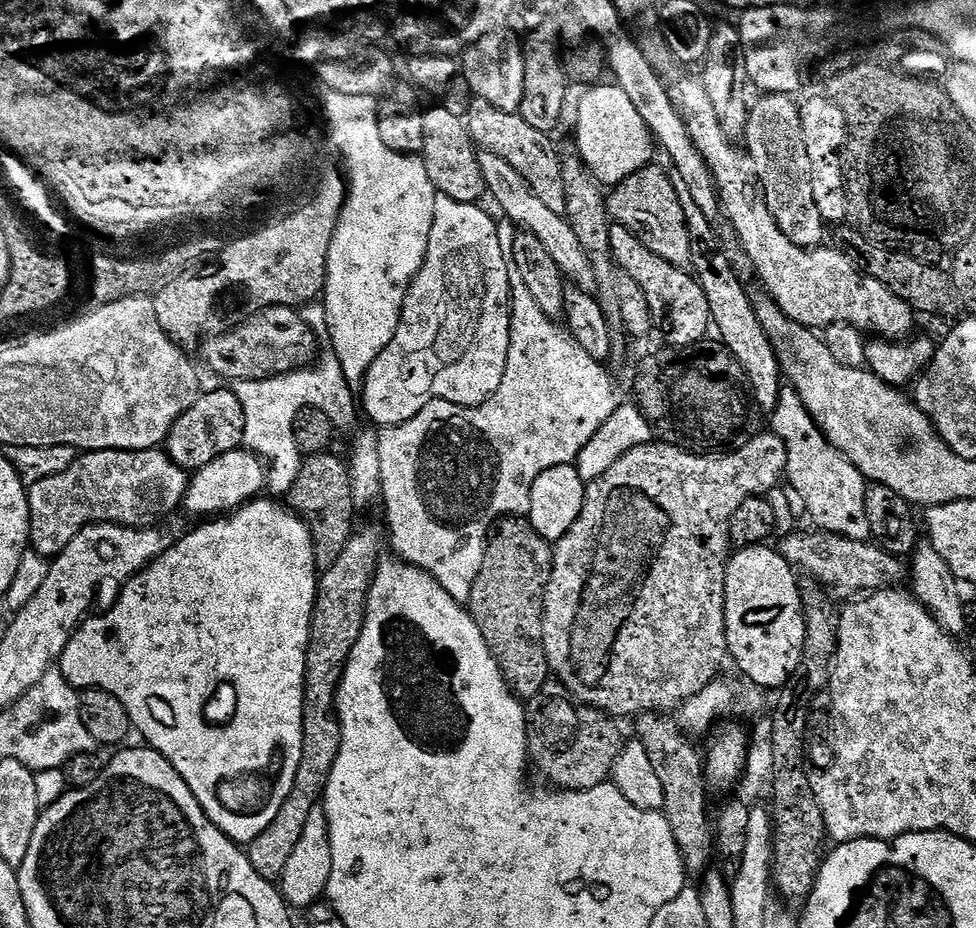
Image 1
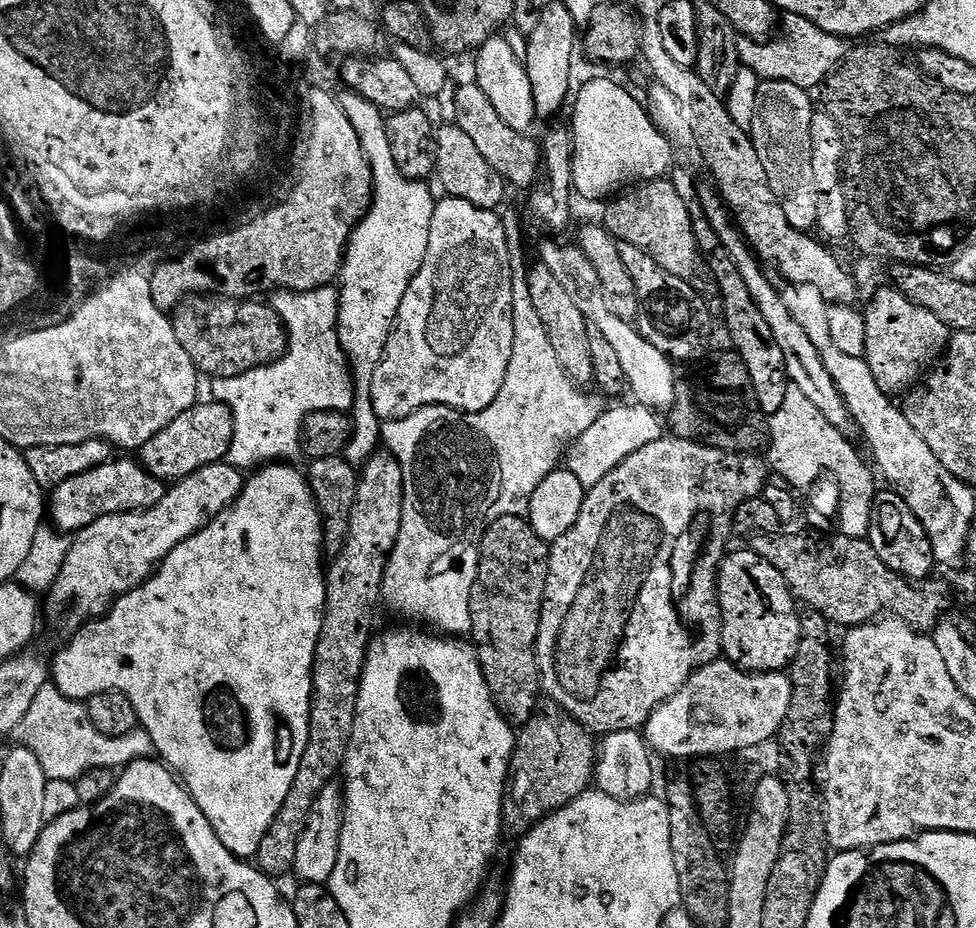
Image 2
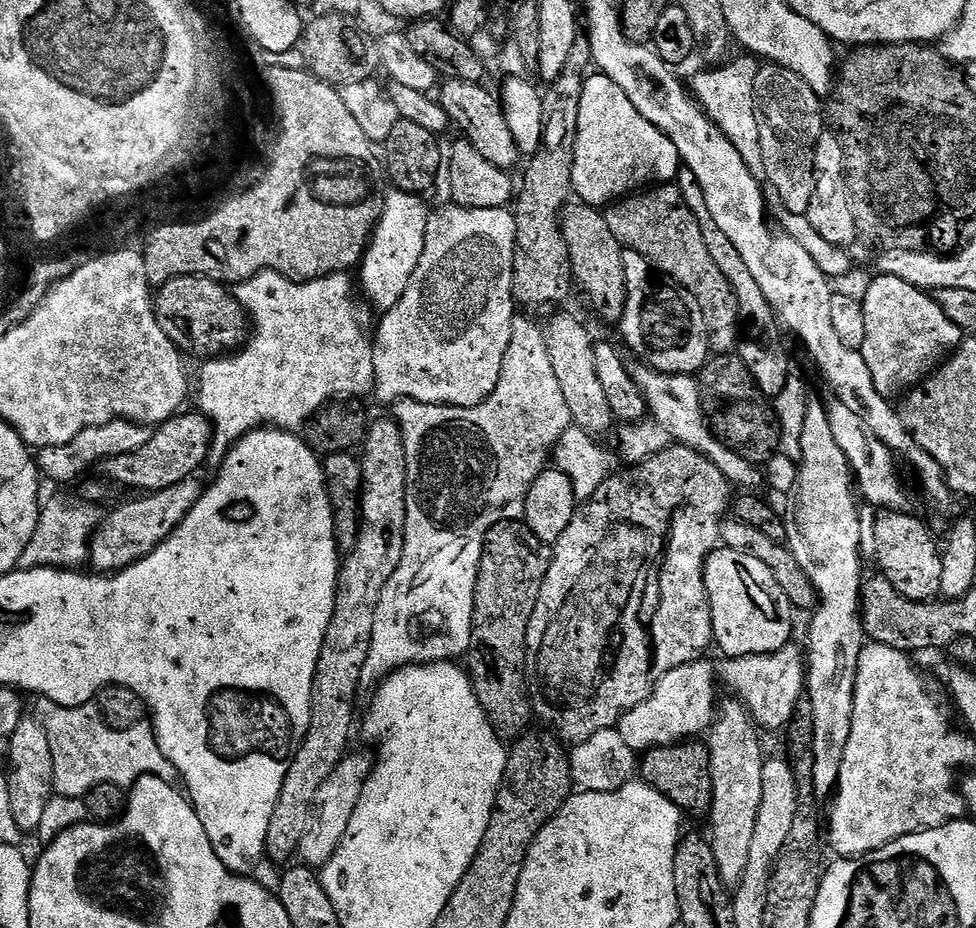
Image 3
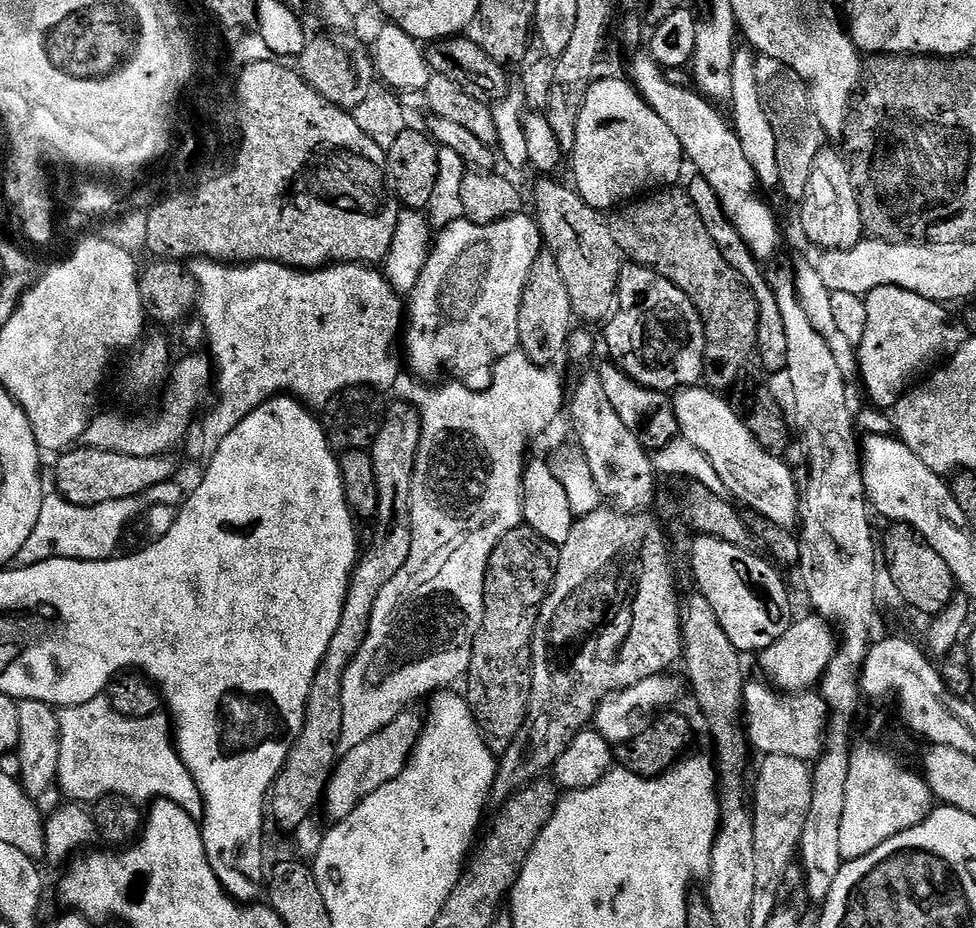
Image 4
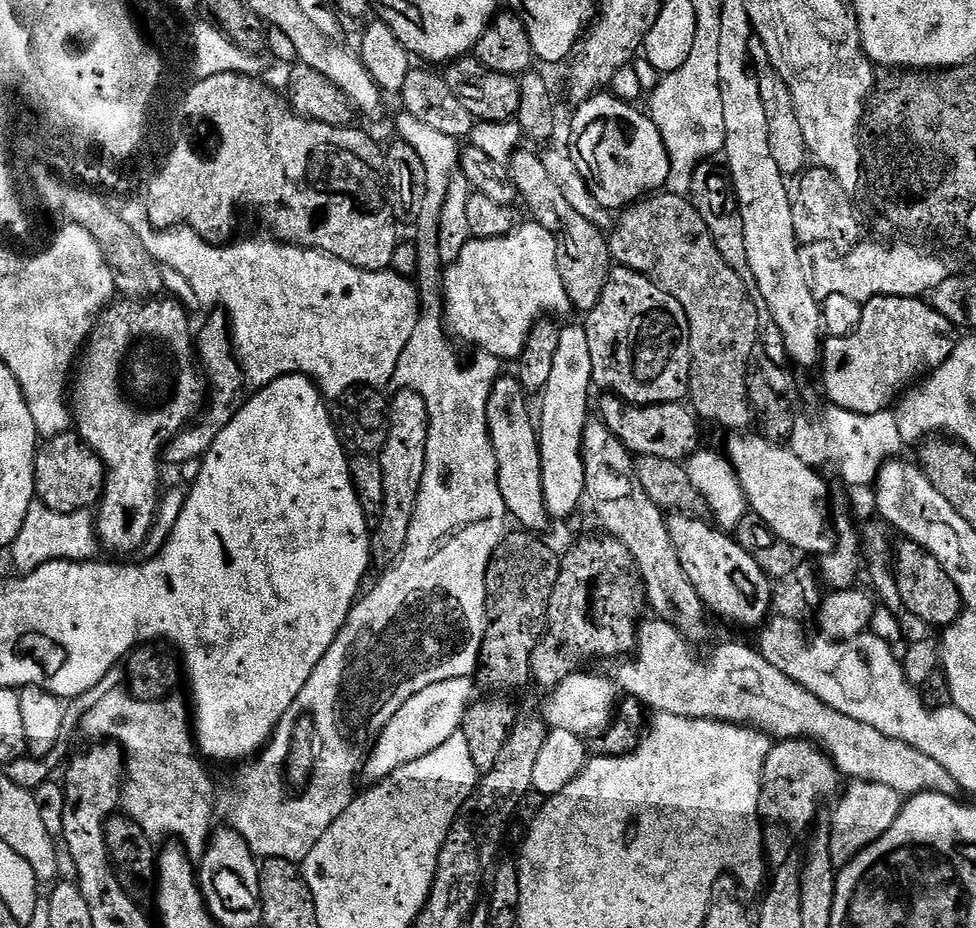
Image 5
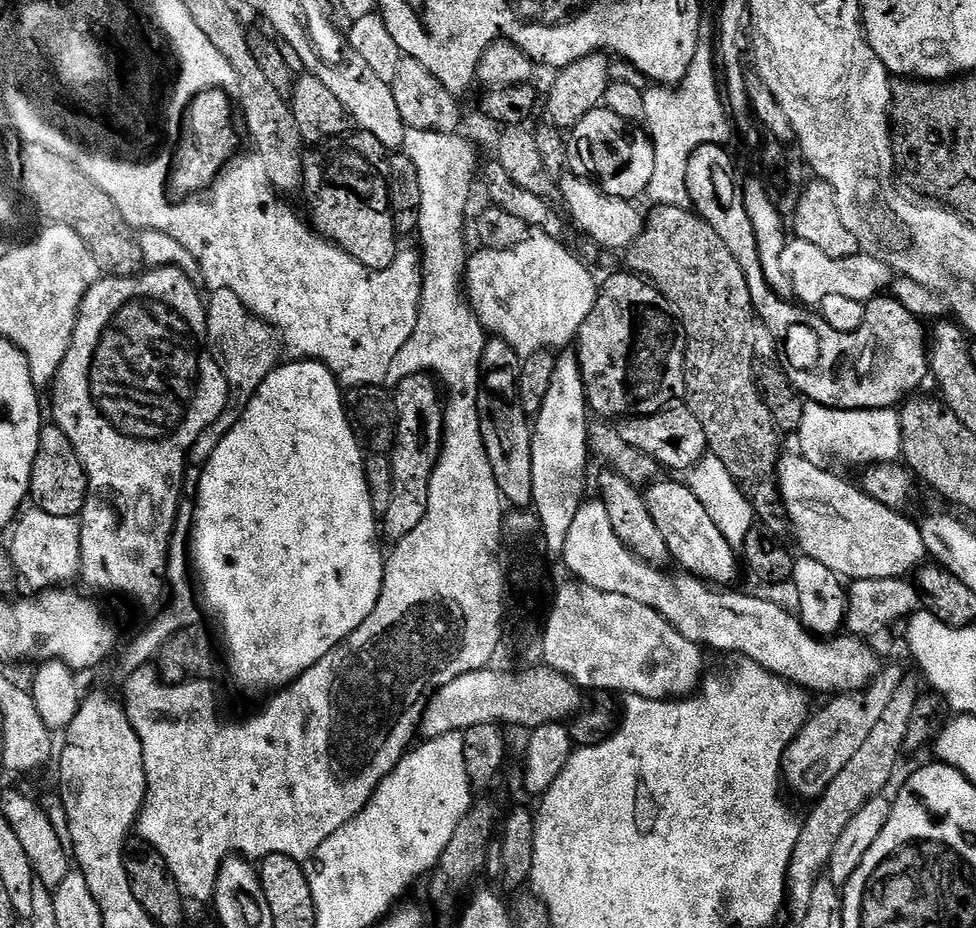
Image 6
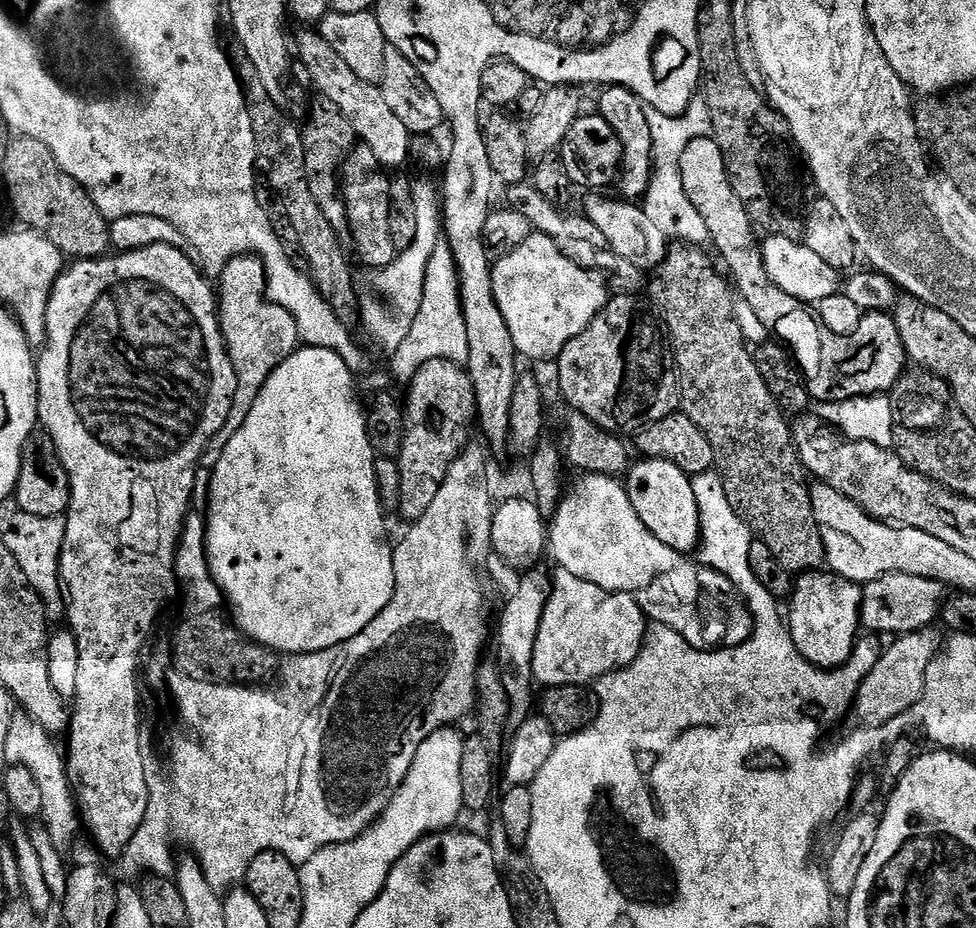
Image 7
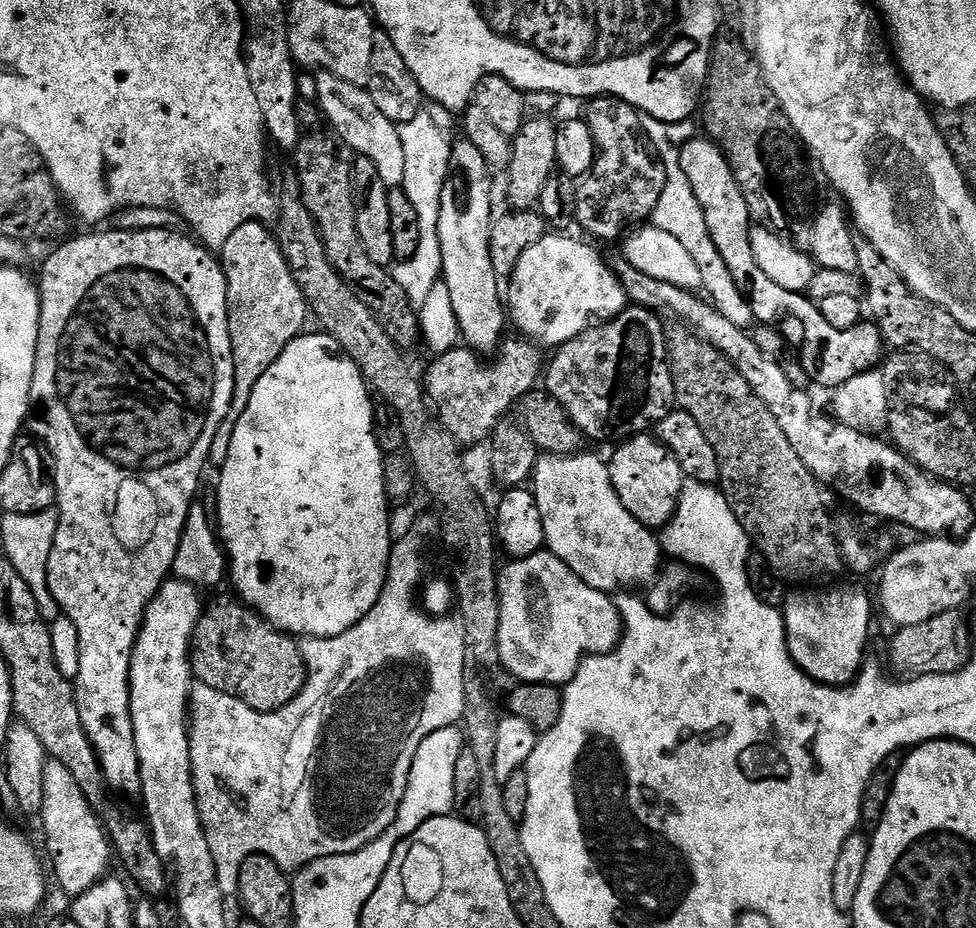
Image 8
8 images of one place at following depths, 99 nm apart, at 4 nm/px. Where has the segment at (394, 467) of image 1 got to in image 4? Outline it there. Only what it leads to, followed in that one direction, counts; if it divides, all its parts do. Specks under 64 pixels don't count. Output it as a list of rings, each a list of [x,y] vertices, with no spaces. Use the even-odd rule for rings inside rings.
[[[517,350],[506,354],[506,358],[502,358],[496,363],[496,367],[492,369],[492,385],[484,392],[475,392],[459,382],[444,384],[441,388],[432,388],[436,386],[429,386],[427,383],[417,382],[412,378],[404,378],[399,381],[399,391],[404,391],[401,392],[403,399],[416,409],[422,426],[422,434],[418,442],[418,458],[414,462],[412,493],[410,494],[410,506],[412,507],[410,558],[406,558],[406,566],[402,566],[402,570],[398,570],[398,574],[394,574],[394,578],[390,578],[390,582],[386,582],[386,586],[382,586],[382,594],[378,594],[378,598],[374,602],[374,610],[370,614],[370,626],[366,630],[366,638],[362,642],[358,654],[348,663],[348,668],[342,678],[344,687],[342,702],[346,719],[340,731],[340,739],[348,748],[366,742],[366,738],[370,738],[374,734],[378,734],[378,730],[390,726],[390,722],[394,722],[394,718],[398,718],[400,713],[412,705],[410,703],[419,696],[427,697],[437,690],[444,690],[455,685],[452,684],[455,680],[463,681],[467,677],[470,658],[474,650],[474,638],[482,626],[484,617],[484,575],[488,569],[488,559],[494,546],[498,546],[500,539],[510,530],[521,527],[524,518],[524,469],[526,467],[524,451],[527,450],[528,443],[535,436],[542,435],[555,422],[556,415],[562,412],[566,404],[566,388],[564,392],[564,384],[560,381],[559,374],[554,371],[556,370],[551,367],[535,365],[524,352]]]

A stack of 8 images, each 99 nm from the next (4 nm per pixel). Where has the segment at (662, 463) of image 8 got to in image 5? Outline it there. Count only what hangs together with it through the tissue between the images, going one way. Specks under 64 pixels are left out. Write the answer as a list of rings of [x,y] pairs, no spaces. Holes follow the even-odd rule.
[[[672,514],[667,517],[667,522],[682,570],[686,570],[686,578],[694,582],[694,590],[698,590],[709,613],[716,615],[717,612],[748,628],[763,625],[773,611],[774,584],[762,566],[758,566],[758,562],[754,562],[754,558],[750,558],[750,554],[746,554],[746,550],[742,550],[739,542],[727,531],[711,523],[708,525],[707,519]]]

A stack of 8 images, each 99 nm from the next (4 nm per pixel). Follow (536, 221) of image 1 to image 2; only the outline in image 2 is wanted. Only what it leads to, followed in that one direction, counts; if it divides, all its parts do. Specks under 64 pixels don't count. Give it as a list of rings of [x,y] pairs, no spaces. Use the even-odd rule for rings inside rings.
[[[544,242],[538,250],[539,263],[549,267],[550,274],[570,293],[570,299],[574,306],[582,310],[586,322],[594,330],[599,330],[610,342],[618,362],[622,365],[622,374],[626,381],[627,391],[632,392],[631,399],[637,404],[645,404],[647,408],[657,410],[671,409],[672,403],[676,401],[676,386],[678,383],[678,372],[675,372],[673,361],[658,346],[650,346],[646,338],[636,329],[631,320],[618,318],[606,298],[606,290],[602,290],[602,282],[598,272],[591,265],[586,254],[582,253],[579,245],[560,246],[554,242]]]

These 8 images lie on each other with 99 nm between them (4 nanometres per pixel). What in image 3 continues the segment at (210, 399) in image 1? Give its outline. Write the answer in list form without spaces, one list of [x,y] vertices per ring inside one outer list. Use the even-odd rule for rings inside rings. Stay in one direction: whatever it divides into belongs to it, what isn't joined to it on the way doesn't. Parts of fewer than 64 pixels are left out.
[[[181,411],[179,414],[165,420],[149,435],[146,446],[134,450],[130,454],[118,454],[118,458],[107,461],[106,469],[124,488],[137,488],[137,493],[151,494],[161,492],[183,480],[191,480],[197,475],[196,471],[208,463],[208,451],[212,445],[212,422],[199,411]]]

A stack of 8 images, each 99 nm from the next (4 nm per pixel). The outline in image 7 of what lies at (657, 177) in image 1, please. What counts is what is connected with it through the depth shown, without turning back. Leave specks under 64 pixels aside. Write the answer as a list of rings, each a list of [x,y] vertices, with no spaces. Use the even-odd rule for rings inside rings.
[[[676,242],[669,247],[668,252],[664,255],[664,260],[662,263],[658,265],[657,268],[654,269],[654,275],[656,276],[653,278],[653,280],[650,280],[650,286],[652,282],[652,296],[650,295],[650,300],[653,305],[661,313],[664,312],[672,312],[672,324],[673,328],[670,328],[670,348],[671,351],[674,353],[674,363],[676,366],[676,370],[678,373],[678,396],[679,396],[679,407],[682,409],[685,416],[688,416],[690,418],[690,422],[694,422],[694,426],[698,426],[698,430],[702,430],[702,434],[706,434],[706,442],[710,442],[710,446],[714,450],[714,458],[716,459],[716,463],[714,465],[715,471],[718,473],[721,480],[724,481],[724,489],[726,490],[726,498],[730,498],[730,506],[734,506],[734,510],[738,513],[739,516],[742,517],[744,521],[747,522],[748,528],[751,530],[753,537],[757,540],[761,540],[762,542],[766,542],[766,546],[770,546],[770,550],[774,553],[774,558],[778,558],[778,562],[782,565],[782,567],[785,568],[787,572],[793,573],[793,574],[801,574],[805,572],[814,572],[820,569],[823,569],[825,567],[826,561],[824,559],[824,543],[822,542],[822,534],[820,533],[820,527],[818,526],[818,522],[814,518],[814,510],[812,509],[812,490],[810,487],[810,477],[804,467],[803,462],[800,460],[800,453],[794,443],[794,432],[793,429],[790,427],[788,428],[788,421],[789,417],[786,415],[786,413],[783,411],[783,409],[780,408],[779,403],[775,400],[775,398],[772,396],[770,390],[767,388],[766,382],[763,380],[763,378],[759,374],[758,366],[755,364],[753,360],[753,353],[750,351],[749,345],[746,343],[744,336],[742,334],[742,330],[739,328],[739,322],[736,320],[736,313],[733,311],[734,308],[734,299],[732,300],[732,296],[730,293],[728,293],[728,288],[730,290],[730,284],[727,279],[723,276],[719,276],[718,273],[716,273],[716,268],[714,265],[712,265],[712,260],[710,257],[707,256],[706,253],[702,252],[704,250],[701,250],[697,245],[695,244],[687,244],[687,243],[681,243]]]

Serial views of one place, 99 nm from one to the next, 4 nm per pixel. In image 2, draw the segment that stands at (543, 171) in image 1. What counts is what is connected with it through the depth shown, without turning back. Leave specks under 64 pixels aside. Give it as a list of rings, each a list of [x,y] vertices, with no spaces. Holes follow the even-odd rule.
[[[475,82],[464,84],[456,92],[456,116],[454,123],[462,130],[466,130],[466,135],[474,141],[474,146],[498,170],[498,174],[503,178],[505,185],[516,188],[531,189],[537,183],[542,172],[542,148],[531,139],[531,135],[514,130],[494,110],[494,106],[486,98],[486,94]]]

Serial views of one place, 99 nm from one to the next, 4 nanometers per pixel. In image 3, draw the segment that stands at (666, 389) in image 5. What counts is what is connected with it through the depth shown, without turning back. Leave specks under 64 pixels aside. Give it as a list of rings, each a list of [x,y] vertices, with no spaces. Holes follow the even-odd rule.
[[[625,251],[622,266],[626,270],[626,306],[618,325],[624,335],[623,347],[641,356],[643,363],[658,372],[675,376],[692,376],[710,359],[708,327],[702,310],[683,286],[656,271],[642,254]]]

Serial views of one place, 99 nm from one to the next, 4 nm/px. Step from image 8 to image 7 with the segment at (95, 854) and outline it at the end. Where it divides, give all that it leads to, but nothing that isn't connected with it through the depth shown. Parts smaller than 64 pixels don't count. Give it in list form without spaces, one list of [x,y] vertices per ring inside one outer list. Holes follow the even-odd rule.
[[[15,711],[12,716],[12,729],[8,733],[8,764],[30,770],[37,779],[42,793],[41,823],[46,828],[56,848],[67,849],[66,846],[75,838],[79,828],[82,828],[82,817],[79,813],[79,803],[72,789],[68,776],[65,755],[60,750],[51,733],[21,711]]]

